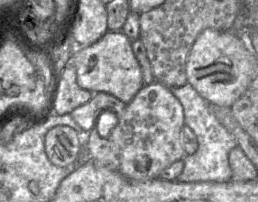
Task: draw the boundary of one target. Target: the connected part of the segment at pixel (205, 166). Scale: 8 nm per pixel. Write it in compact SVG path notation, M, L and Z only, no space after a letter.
M189 83L170 89L183 106L184 124L192 129L198 140L197 151L184 156L184 168L177 180L184 183L221 183L231 180L232 172L228 157L231 149L237 146L234 136L218 121L212 110L212 105L202 98Z

